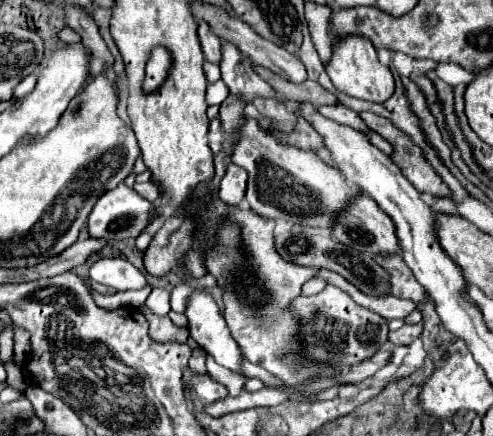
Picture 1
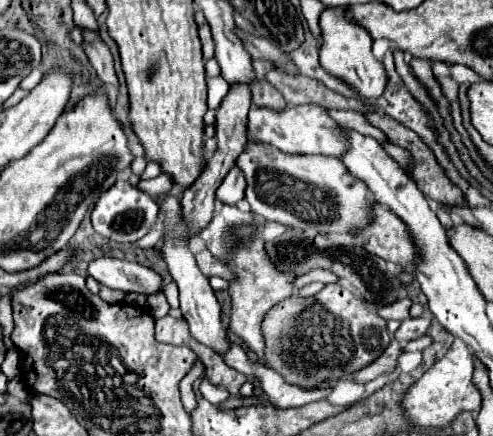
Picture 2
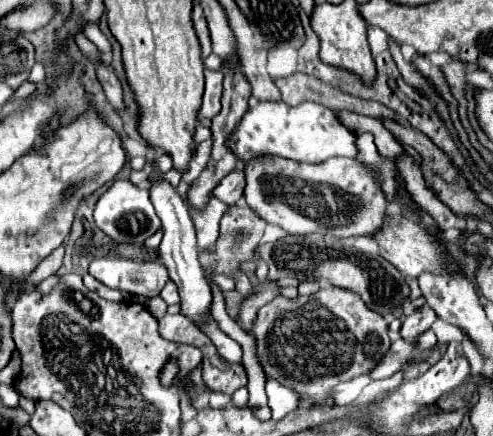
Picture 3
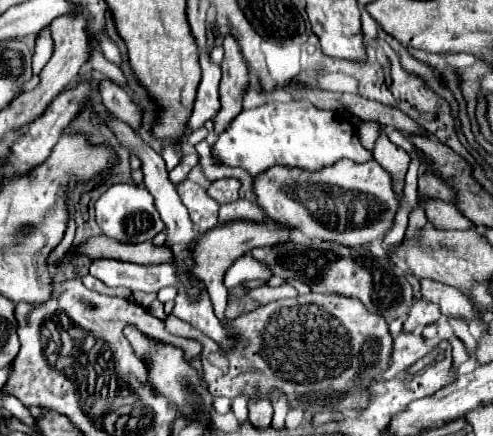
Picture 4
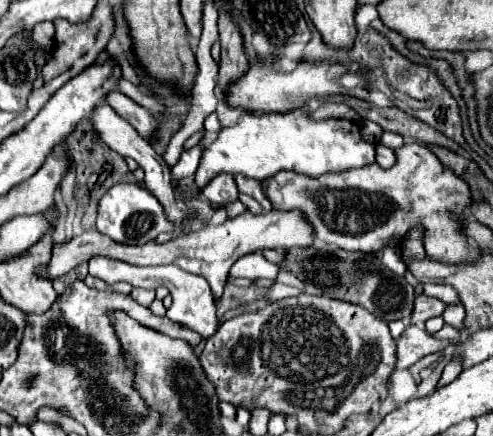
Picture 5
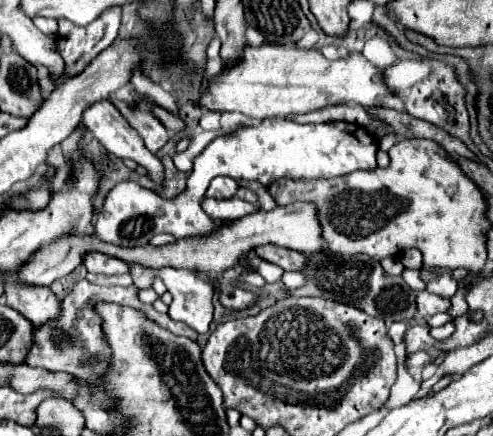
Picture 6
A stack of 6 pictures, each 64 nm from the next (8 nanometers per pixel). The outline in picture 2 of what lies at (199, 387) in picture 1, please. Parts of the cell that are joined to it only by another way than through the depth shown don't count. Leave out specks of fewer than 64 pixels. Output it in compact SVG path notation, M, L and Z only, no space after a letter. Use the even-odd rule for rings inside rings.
M202 380L202 384L200 384L200 392L202 392L202 396L204 396L210 404L214 404L214 406L220 406L222 402L228 400L228 392L226 392L224 388L220 388L220 386L210 384L208 380Z

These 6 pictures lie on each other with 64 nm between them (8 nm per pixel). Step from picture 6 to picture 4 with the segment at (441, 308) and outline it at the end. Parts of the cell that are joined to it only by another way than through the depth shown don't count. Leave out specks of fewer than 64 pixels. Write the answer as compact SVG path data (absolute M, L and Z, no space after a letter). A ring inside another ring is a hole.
M420 298L420 300L414 302L414 306L412 306L412 310L410 310L408 320L404 322L404 330L422 328L422 326L426 326L426 324L436 322L440 316L442 316L442 312L440 312L440 308L438 308L436 304L432 304L432 302Z

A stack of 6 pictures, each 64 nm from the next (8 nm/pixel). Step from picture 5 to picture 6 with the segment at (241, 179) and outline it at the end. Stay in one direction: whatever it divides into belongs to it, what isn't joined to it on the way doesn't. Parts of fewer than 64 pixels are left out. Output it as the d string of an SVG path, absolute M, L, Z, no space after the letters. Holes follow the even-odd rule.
M238 180L237 183L239 187L250 188L250 190L256 193L256 195L258 196L258 204L261 210L270 211L277 206L275 200L260 183L246 182L243 180Z

